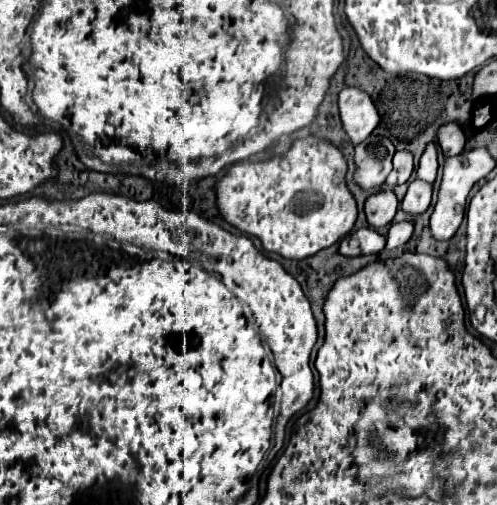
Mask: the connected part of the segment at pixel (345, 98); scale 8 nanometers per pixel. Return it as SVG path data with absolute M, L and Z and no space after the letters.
M345 86L339 92L339 112L343 128L353 144L363 142L381 120L369 94L353 86Z

